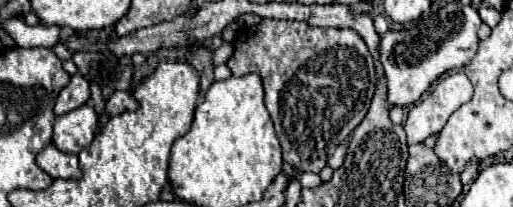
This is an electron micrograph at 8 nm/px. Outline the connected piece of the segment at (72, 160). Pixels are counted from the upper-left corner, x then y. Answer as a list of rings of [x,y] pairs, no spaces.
[[[55,144],[45,146],[37,154],[37,166],[41,170],[45,170],[51,178],[63,178],[63,180],[69,180],[69,178],[79,180],[81,178],[81,168],[79,168],[77,156],[61,152]]]

